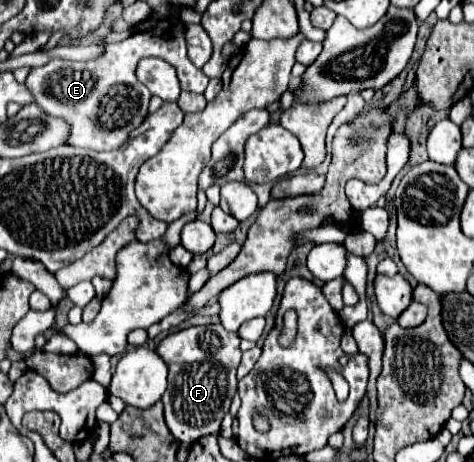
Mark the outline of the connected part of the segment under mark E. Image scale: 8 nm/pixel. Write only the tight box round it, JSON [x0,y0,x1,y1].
[26,19,208,151]

